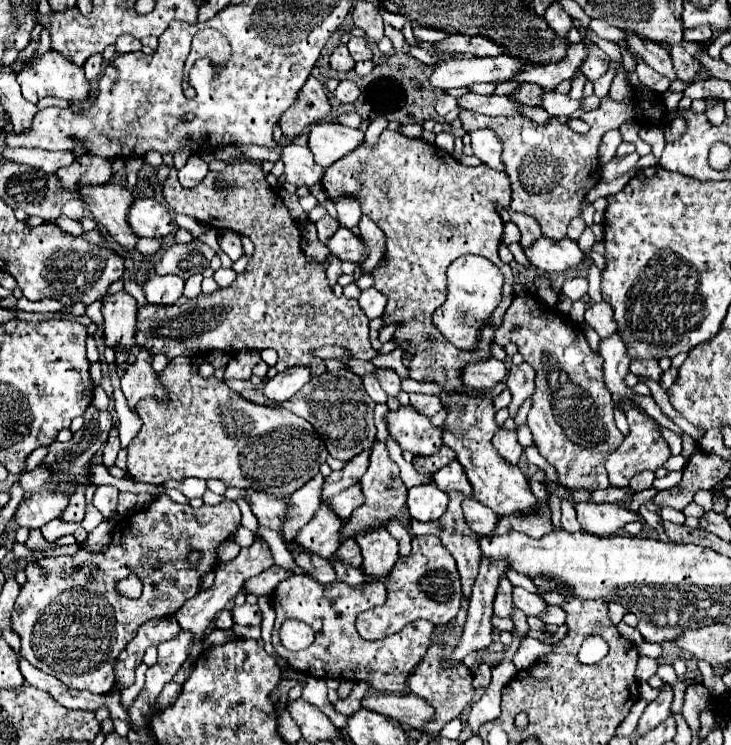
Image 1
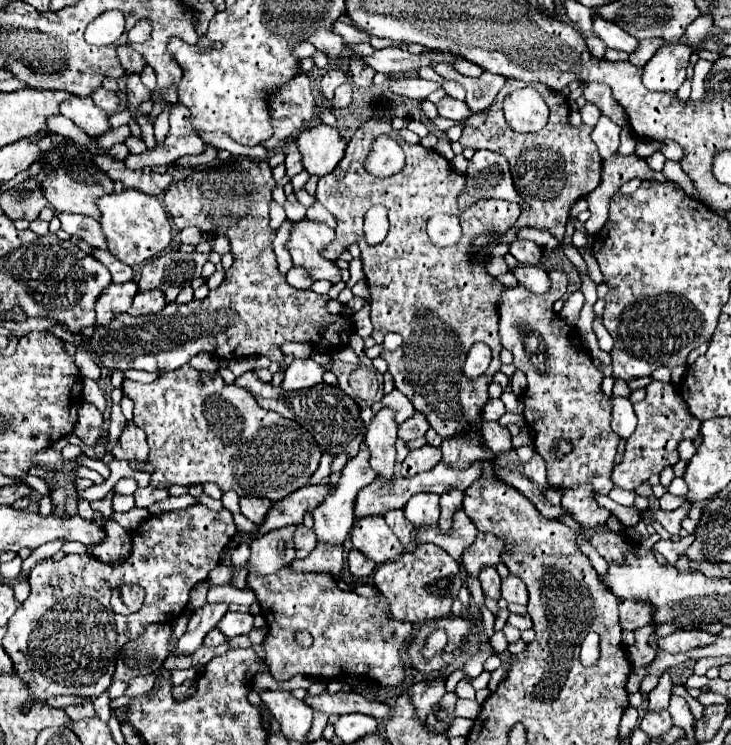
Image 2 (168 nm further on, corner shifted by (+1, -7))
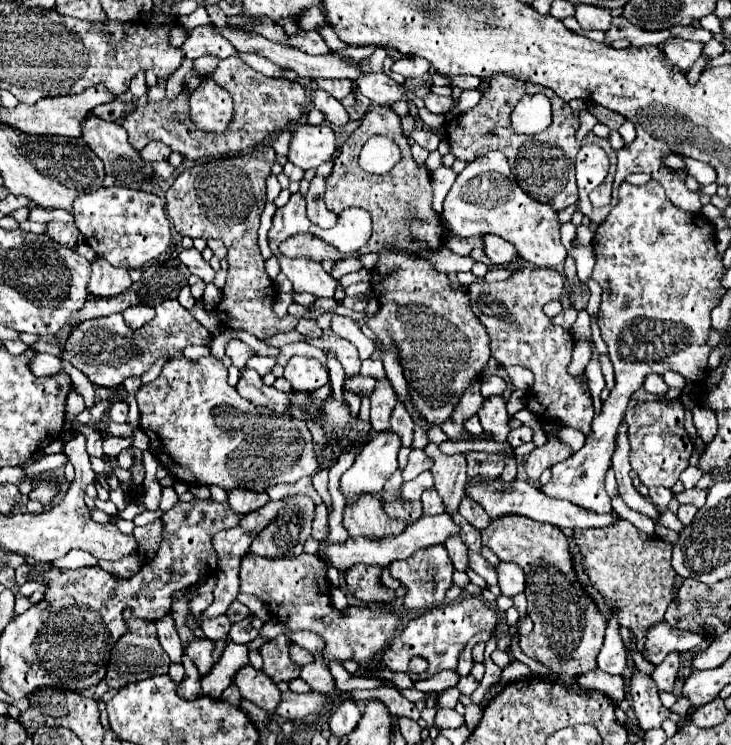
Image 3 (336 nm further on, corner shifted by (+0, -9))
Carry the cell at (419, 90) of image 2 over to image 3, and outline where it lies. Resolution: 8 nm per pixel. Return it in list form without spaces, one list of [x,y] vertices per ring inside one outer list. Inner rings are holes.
[[[363,74],[355,80],[355,86],[373,104],[383,106],[389,106],[391,102],[401,100],[401,96],[409,94],[407,86],[397,86],[397,82],[387,74]]]

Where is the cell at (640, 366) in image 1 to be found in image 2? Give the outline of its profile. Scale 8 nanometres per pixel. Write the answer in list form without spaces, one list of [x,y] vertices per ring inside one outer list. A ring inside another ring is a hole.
[[[652,380],[646,386],[646,398],[634,404],[638,426],[626,442],[622,462],[612,468],[614,486],[620,486],[624,490],[634,490],[638,484],[648,480],[652,474],[658,474],[666,466],[672,466],[680,460],[676,452],[678,442],[698,436],[701,427],[701,422],[698,422],[692,414],[688,414],[684,406],[686,404],[682,402],[682,394],[676,384],[662,384],[662,382]]]

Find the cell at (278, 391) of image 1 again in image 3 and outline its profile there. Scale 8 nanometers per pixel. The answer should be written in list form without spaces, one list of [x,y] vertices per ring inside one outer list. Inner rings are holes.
[[[293,356],[289,364],[285,366],[285,378],[291,382],[291,386],[299,392],[311,392],[329,382],[329,372],[327,368],[307,356]]]

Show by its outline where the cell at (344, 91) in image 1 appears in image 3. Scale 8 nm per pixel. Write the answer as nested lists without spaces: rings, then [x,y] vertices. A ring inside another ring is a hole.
[[[315,78],[315,84],[321,90],[329,92],[335,100],[343,100],[351,92],[351,88],[353,88],[353,80],[325,80],[325,78]]]

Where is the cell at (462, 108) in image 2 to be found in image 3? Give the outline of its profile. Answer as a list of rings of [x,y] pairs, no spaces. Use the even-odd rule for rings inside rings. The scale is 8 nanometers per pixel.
[[[433,92],[425,96],[425,108],[427,108],[429,112],[435,112],[435,114],[449,112],[451,104],[453,104],[451,96],[437,96],[437,94],[433,94]]]

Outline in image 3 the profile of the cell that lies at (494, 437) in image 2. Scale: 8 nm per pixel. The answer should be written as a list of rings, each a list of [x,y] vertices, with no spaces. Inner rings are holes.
[[[489,396],[485,398],[481,410],[479,410],[479,422],[485,432],[493,434],[493,440],[505,442],[509,434],[509,416],[505,410],[505,398],[503,396]]]

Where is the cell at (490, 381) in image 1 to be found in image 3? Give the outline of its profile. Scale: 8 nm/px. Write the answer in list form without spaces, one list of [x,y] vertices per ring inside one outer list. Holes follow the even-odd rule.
[[[483,376],[481,378],[481,394],[487,398],[487,396],[493,396],[493,394],[503,394],[505,390],[505,380],[499,378],[499,376]]]

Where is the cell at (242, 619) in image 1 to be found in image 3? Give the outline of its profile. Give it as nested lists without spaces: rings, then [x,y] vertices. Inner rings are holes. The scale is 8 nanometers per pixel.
[[[215,616],[215,618],[201,620],[199,628],[203,630],[203,634],[209,640],[221,640],[221,638],[227,638],[229,628],[231,628],[231,622],[227,620],[227,616]]]

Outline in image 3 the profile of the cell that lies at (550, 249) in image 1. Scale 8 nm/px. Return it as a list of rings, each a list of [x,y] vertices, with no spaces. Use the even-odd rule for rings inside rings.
[[[483,236],[483,252],[493,264],[507,264],[513,260],[513,256],[517,256],[515,248],[511,248],[511,244],[499,236]]]

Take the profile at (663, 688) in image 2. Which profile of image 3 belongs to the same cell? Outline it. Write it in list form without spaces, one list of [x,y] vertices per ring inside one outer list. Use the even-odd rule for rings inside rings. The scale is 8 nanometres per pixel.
[[[671,652],[659,666],[655,666],[655,670],[651,672],[651,678],[655,680],[659,690],[671,692],[673,682],[677,678],[677,670],[679,670],[679,652]]]

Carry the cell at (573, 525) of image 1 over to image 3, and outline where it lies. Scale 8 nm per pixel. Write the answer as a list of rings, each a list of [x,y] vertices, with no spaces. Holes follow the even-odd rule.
[[[611,616],[607,632],[605,632],[605,642],[597,656],[597,668],[607,674],[621,674],[625,666],[627,666],[627,650],[619,636],[619,624]]]

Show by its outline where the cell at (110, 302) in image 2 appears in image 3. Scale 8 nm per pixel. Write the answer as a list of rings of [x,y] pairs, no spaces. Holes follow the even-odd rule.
[[[103,258],[93,260],[93,272],[91,280],[87,284],[87,290],[95,296],[117,296],[119,292],[127,290],[131,286],[129,272],[125,268],[115,268],[107,264]]]

